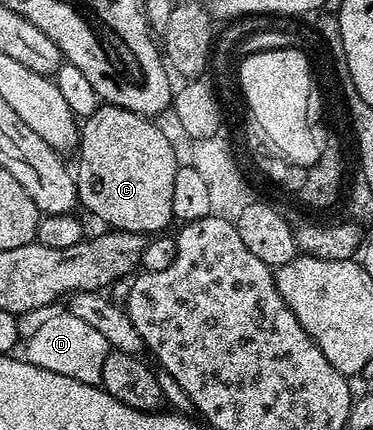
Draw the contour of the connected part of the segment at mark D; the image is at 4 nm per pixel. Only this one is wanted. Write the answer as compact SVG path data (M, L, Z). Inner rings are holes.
M65 311L62 315L47 320L32 337L25 340L26 353L24 359L42 370L62 375L67 381L99 385L102 377L102 368L112 348L107 339L90 323L73 313Z

